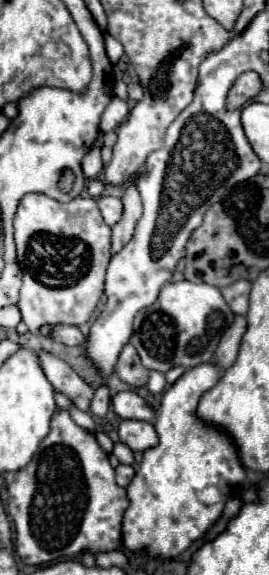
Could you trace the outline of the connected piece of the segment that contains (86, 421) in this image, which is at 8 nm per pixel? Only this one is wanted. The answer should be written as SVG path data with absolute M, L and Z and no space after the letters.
M71 404L69 406L69 414L71 414L71 418L83 428L83 430L87 430L89 434L95 434L97 430L95 430L95 422L93 422L93 418L91 418L91 414L87 414L87 412L81 412L81 410L75 410L75 406Z

